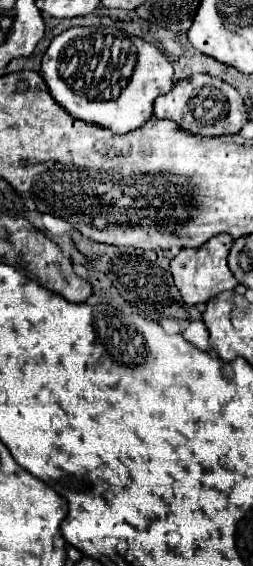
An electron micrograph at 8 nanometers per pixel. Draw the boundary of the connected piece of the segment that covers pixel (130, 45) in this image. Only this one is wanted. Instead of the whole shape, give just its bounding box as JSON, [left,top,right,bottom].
[42,27,172,133]

